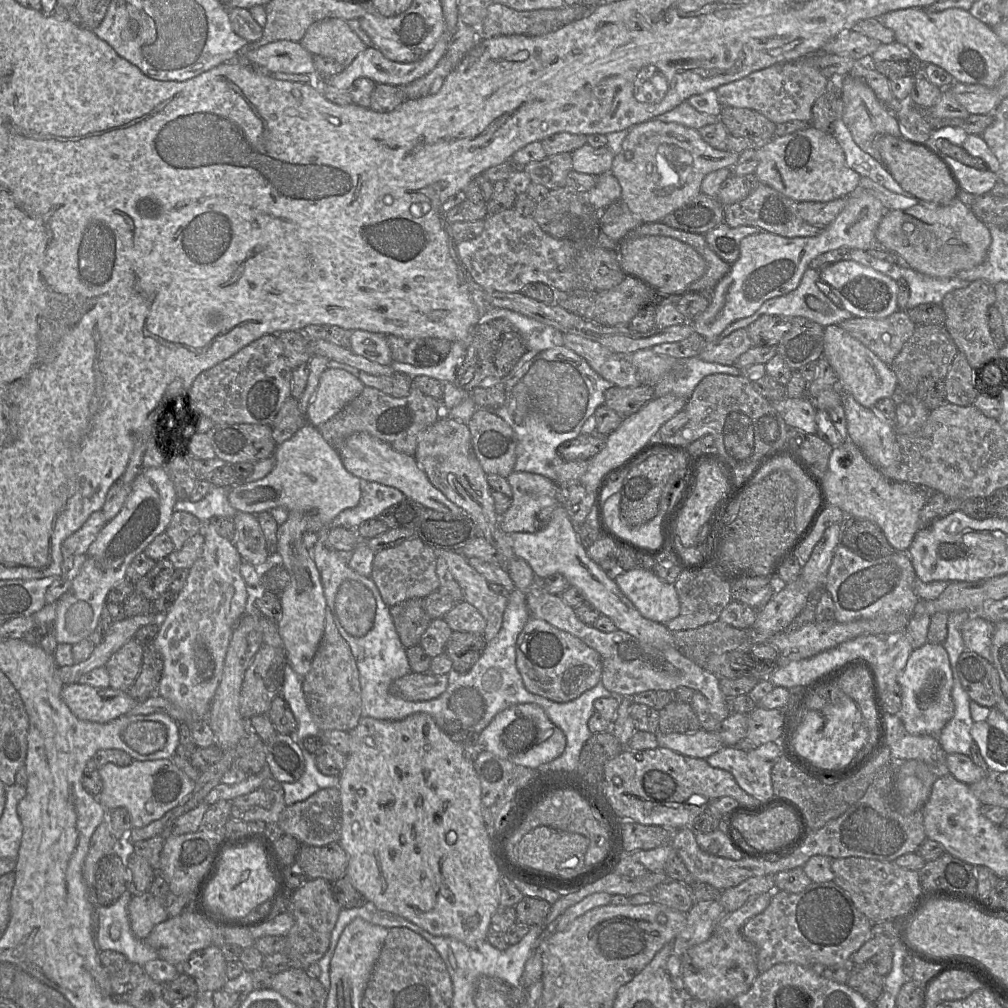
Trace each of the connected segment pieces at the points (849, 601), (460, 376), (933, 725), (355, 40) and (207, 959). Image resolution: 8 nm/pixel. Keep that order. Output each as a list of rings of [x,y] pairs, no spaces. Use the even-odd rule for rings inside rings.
[[[840,543],[835,550],[832,564],[825,580],[825,591],[831,595],[835,605],[835,621],[847,623],[858,619],[871,619],[895,614],[905,614],[910,620],[914,614],[914,608],[920,600],[914,591],[916,577],[907,552],[896,551],[881,558],[865,559]]]
[[[496,319],[488,323],[478,323],[472,331],[471,342],[457,371],[454,384],[467,392],[484,386],[493,380],[505,378],[521,357],[527,352],[526,343],[518,329],[506,319]]]
[[[926,642],[914,649],[897,682],[902,689],[902,705],[898,715],[905,729],[912,735],[937,736],[954,715],[951,694],[953,675],[943,644]]]
[[[324,18],[312,23],[299,43],[313,55],[333,58],[344,67],[367,48],[341,18]]]
[[[210,945],[193,953],[180,965],[179,971],[196,981],[199,993],[213,993],[221,990],[228,980],[226,964],[220,947]]]

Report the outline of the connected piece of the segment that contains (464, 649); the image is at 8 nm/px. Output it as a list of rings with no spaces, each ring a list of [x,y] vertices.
[[[452,632],[445,653],[452,661],[453,673],[467,673],[480,658],[486,641],[481,634],[472,632]]]

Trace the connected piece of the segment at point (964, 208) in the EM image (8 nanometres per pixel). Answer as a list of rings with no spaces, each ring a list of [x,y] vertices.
[[[955,197],[953,200],[946,204],[937,205],[935,203],[930,202],[924,202],[920,204],[916,204],[915,206],[908,208],[908,209],[902,209],[902,210],[888,210],[887,213],[882,218],[876,232],[876,237],[879,240],[879,242],[888,250],[893,251],[902,256],[902,258],[906,261],[908,266],[912,268],[913,270],[934,277],[934,278],[951,278],[958,274],[958,272],[963,270],[969,270],[972,269],[981,263],[983,263],[988,255],[989,248],[991,246],[992,237],[990,228],[983,223],[971,210],[969,206],[964,204],[960,199]]]

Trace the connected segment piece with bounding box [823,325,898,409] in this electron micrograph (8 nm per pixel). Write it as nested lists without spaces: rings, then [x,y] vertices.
[[[829,325],[824,328],[823,357],[836,372],[839,389],[850,393],[858,403],[871,409],[878,400],[892,397],[898,385],[892,367],[839,325]]]

